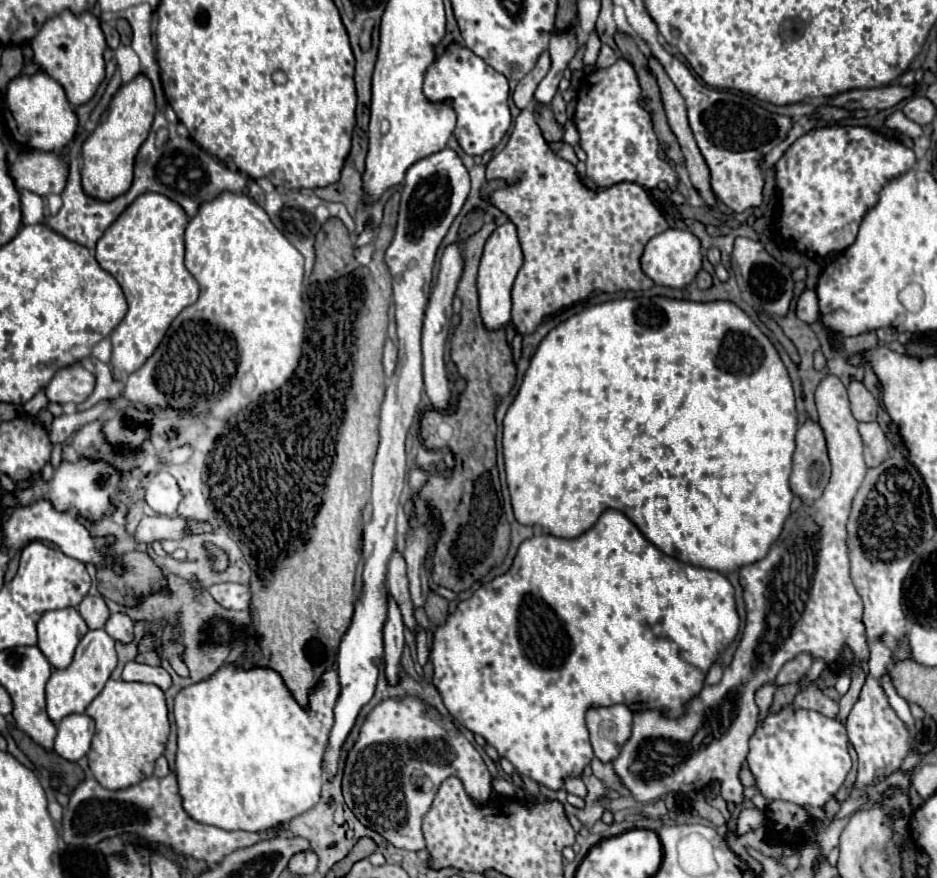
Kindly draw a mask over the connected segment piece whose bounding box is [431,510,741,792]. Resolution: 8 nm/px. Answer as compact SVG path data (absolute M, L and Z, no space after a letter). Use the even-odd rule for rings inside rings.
M607 510L601 514L597 524L579 538L565 540L541 534L525 540L519 546L513 568L507 574L497 576L489 584L483 584L469 600L459 602L455 614L451 614L447 622L435 630L433 636L433 684L439 690L443 704L459 724L463 724L473 734L483 736L487 744L491 744L501 758L507 758L521 776L527 776L537 784L557 792L565 786L565 778L581 776L583 768L589 766L593 760L593 748L585 724L585 712L589 708L625 704L633 712L657 710L669 718L685 716L689 700L693 700L703 688L705 672L709 672L709 668L721 658L723 650L735 640L739 624L741 620L735 608L735 588L723 574L691 566L673 556L663 554L639 532L639 528L625 514L621 514L619 510Z

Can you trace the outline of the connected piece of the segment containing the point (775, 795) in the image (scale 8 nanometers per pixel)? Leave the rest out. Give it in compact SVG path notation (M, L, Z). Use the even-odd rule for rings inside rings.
M787 706L779 714L769 714L765 722L757 726L749 740L747 764L755 776L759 792L767 800L823 808L843 786L853 766L847 742L845 726L837 718Z

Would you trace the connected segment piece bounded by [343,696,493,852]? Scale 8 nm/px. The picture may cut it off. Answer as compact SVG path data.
M417 696L387 698L369 712L365 724L361 726L357 744L347 754L343 772L343 796L347 806L363 826L379 832L387 842L391 842L397 848L419 852L425 850L425 840L421 834L421 818L429 810L439 784L449 776L455 776L463 782L465 792L477 806L485 806L489 802L493 790L491 774L481 754L457 730L457 726L449 718L441 716L439 710L435 710Z

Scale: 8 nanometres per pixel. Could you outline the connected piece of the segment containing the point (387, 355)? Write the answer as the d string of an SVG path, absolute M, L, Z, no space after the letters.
M387 340L385 348L383 348L383 368L385 368L385 374L393 376L395 366L397 366L397 346L391 340Z

